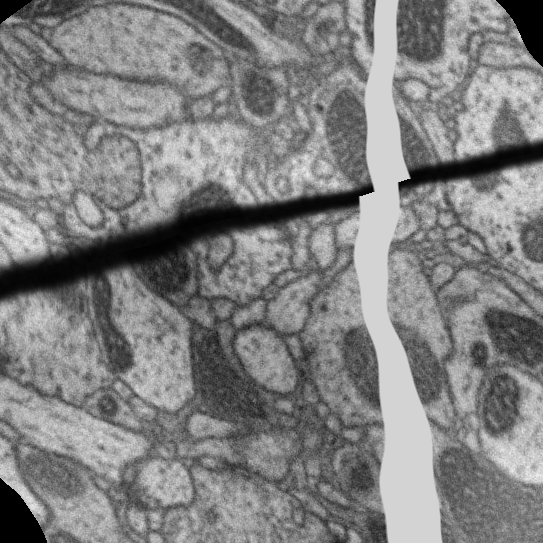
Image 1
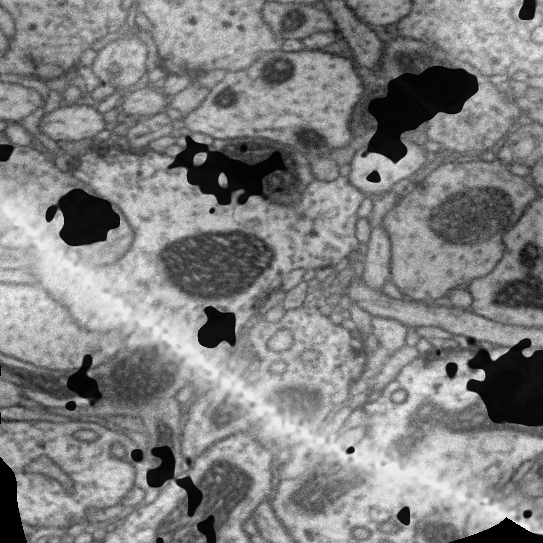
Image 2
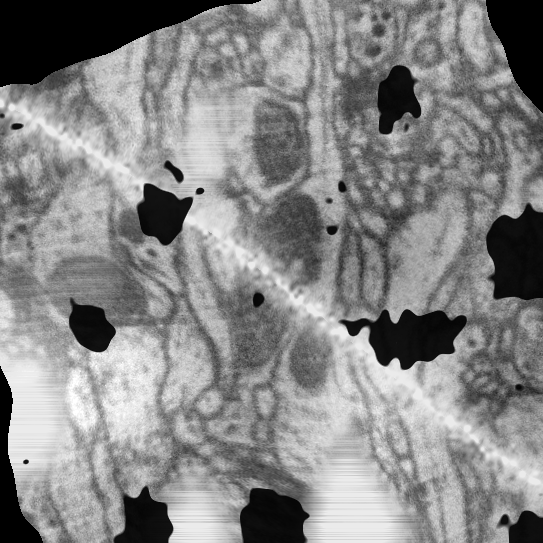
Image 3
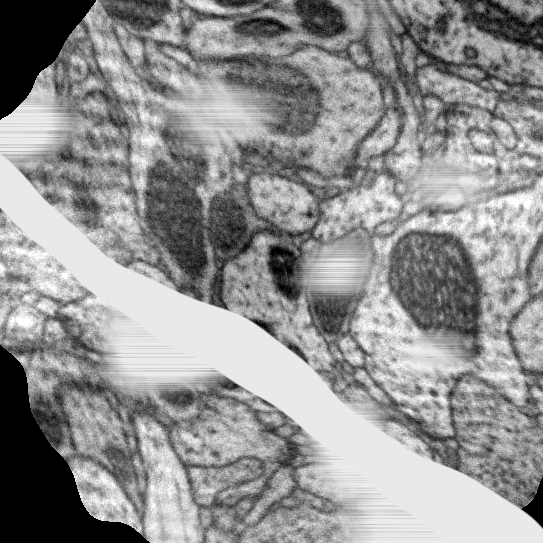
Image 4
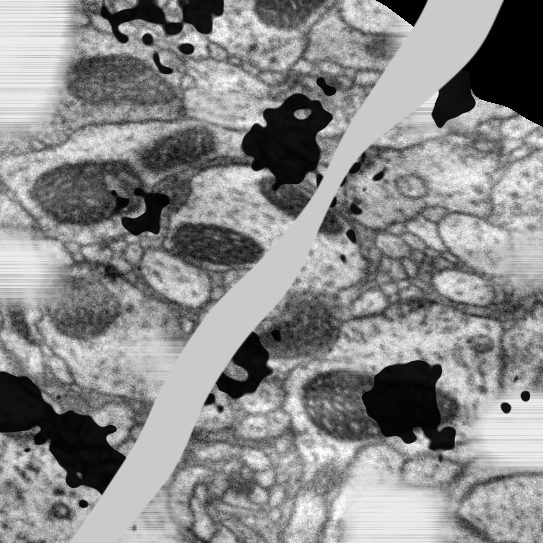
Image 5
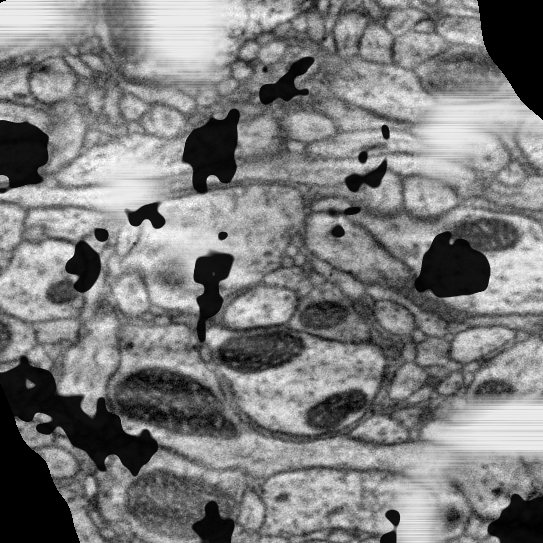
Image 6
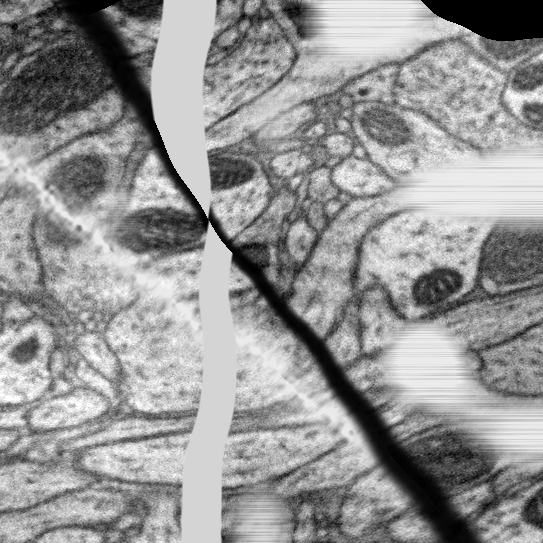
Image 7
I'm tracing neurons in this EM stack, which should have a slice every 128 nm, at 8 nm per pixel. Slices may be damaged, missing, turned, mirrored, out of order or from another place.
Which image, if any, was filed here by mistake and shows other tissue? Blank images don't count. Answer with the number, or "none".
3

